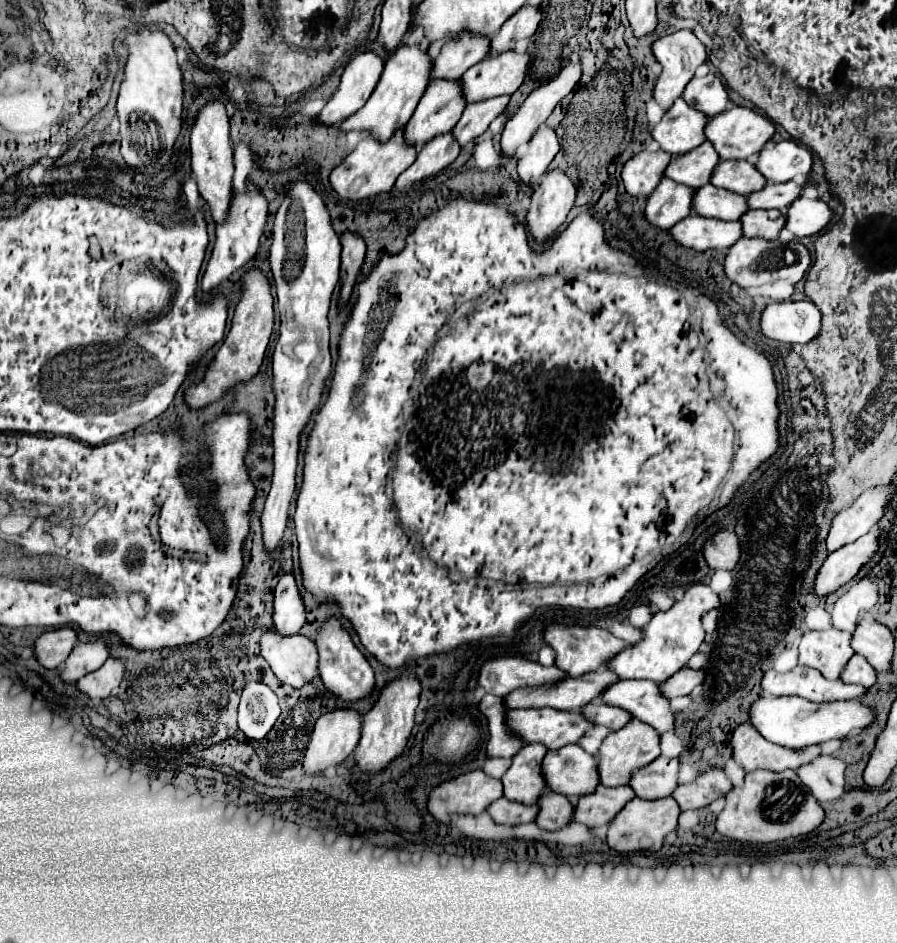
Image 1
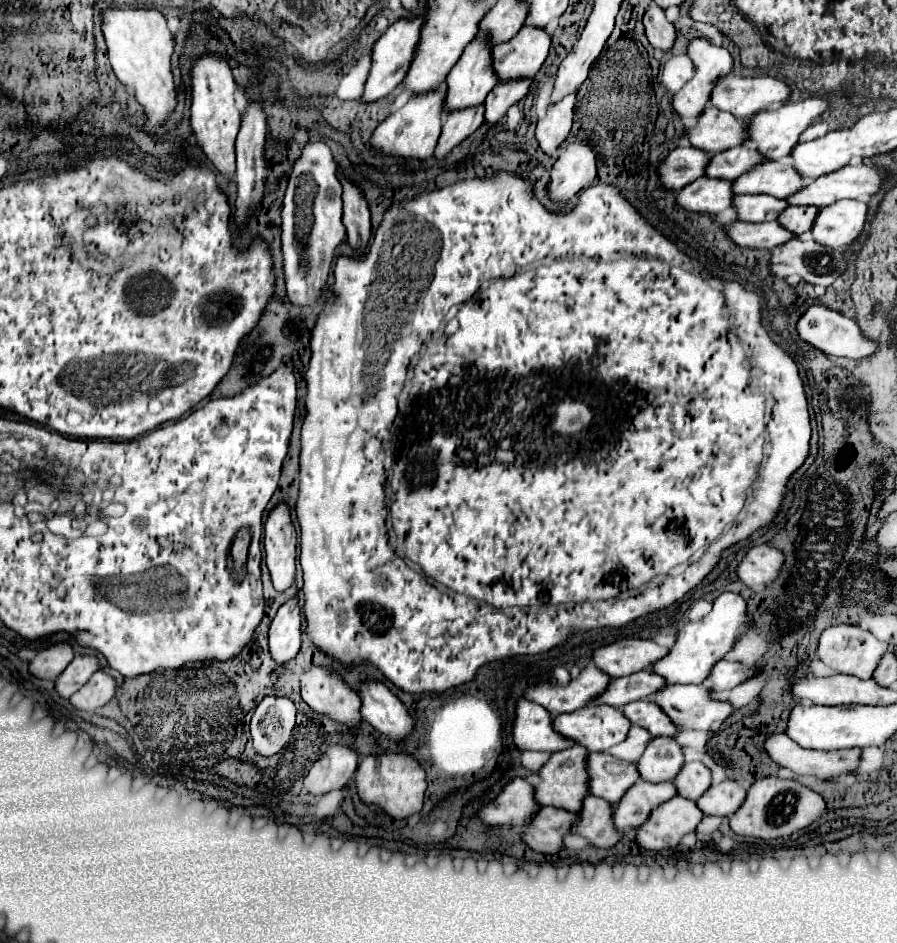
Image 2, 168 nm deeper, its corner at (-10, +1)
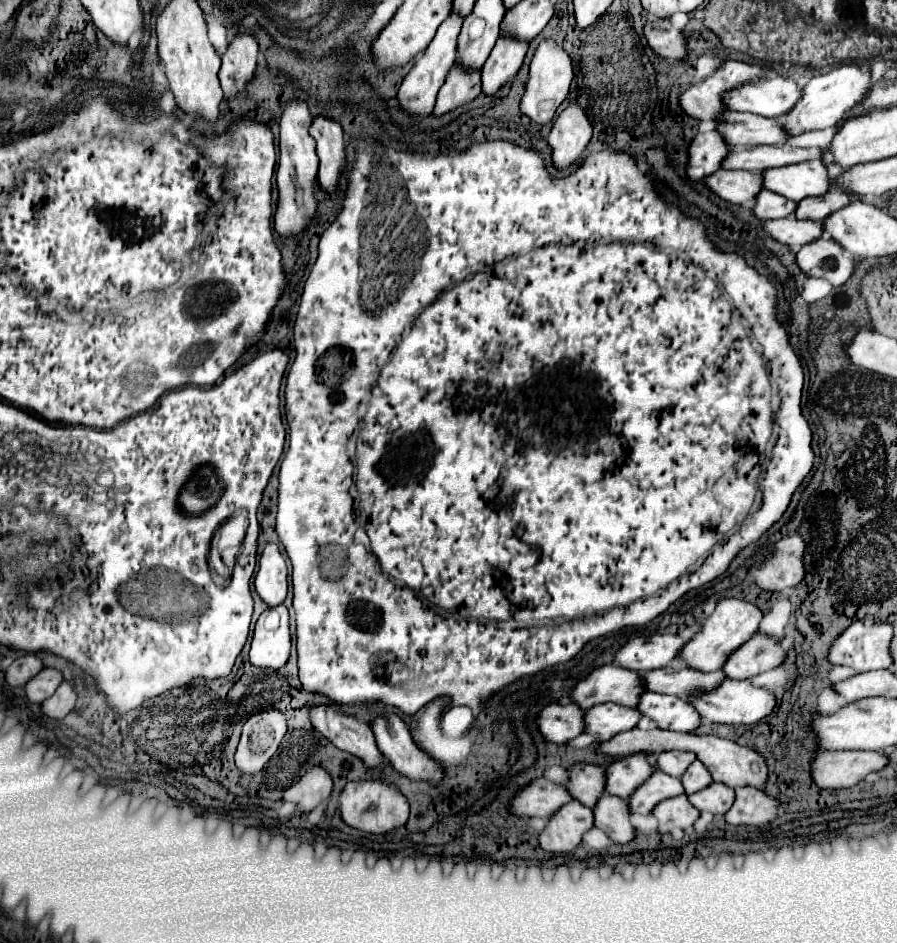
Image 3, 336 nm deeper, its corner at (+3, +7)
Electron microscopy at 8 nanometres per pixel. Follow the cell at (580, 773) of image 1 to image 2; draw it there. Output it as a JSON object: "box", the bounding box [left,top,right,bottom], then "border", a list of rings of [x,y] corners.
{"box":[588,752,640,804],"border":[[[606,752],[590,754],[588,774],[590,774],[588,782],[590,794],[600,796],[612,804],[620,802],[620,796],[624,796],[628,788],[640,780],[636,764],[628,764]]]}

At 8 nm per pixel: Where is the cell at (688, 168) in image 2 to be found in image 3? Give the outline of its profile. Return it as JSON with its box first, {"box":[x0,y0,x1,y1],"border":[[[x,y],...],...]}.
{"box":[685,120,729,180],"border":[[[701,120],[700,122],[702,122],[702,131],[698,133],[702,134],[697,134],[687,148],[685,174],[689,180],[701,180],[703,176],[719,170],[723,156],[727,156],[729,152],[719,132],[715,132],[716,123],[712,120]]]}

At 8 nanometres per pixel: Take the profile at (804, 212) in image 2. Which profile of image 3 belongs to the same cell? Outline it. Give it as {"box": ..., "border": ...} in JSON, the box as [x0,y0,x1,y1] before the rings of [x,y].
{"box":[793,188,849,220],"border":[[[833,188],[821,196],[809,196],[805,200],[797,202],[797,208],[793,212],[795,218],[799,220],[823,220],[831,212],[847,206],[849,198],[843,192],[835,192]]]}

